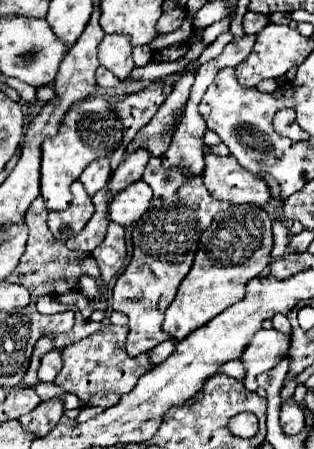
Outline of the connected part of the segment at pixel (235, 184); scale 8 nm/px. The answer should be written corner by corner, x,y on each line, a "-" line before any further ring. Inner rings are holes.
205,150
203,184
209,194
231,204
255,204
265,206
271,200
271,190
265,180
251,176
233,156
219,158

